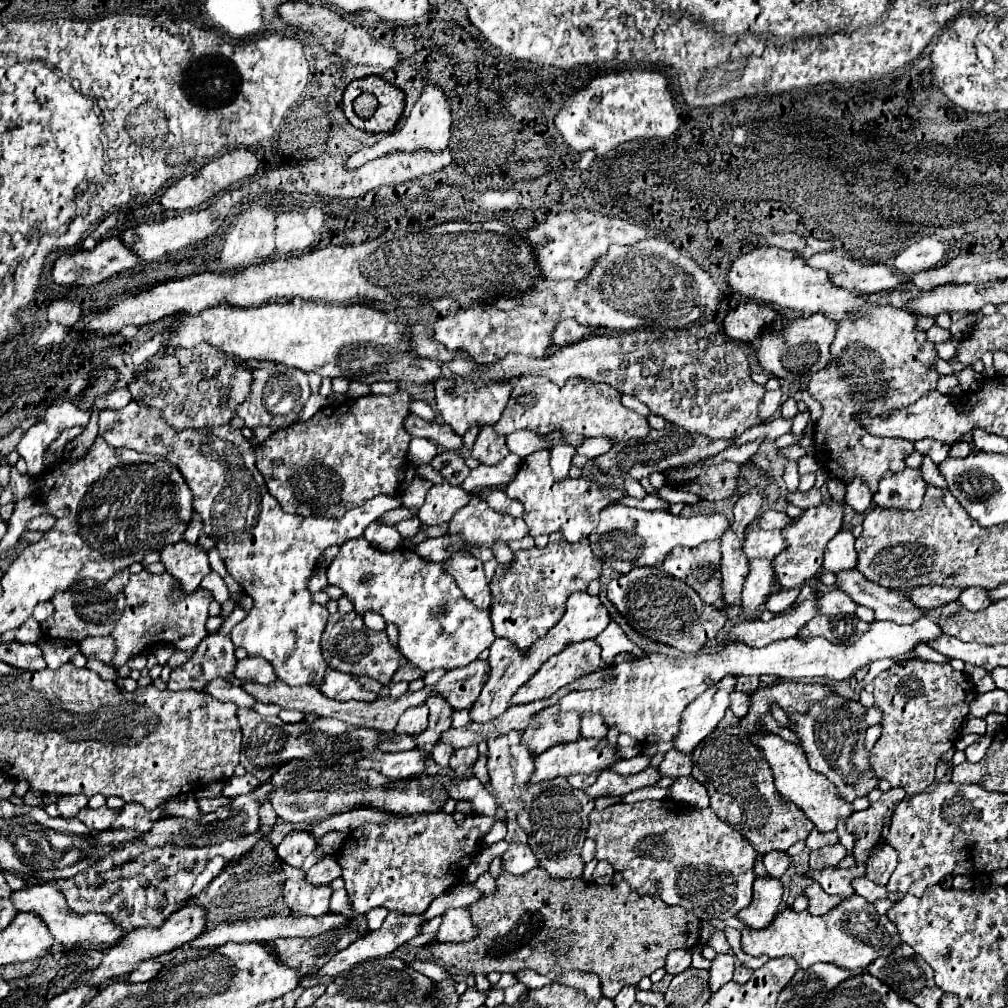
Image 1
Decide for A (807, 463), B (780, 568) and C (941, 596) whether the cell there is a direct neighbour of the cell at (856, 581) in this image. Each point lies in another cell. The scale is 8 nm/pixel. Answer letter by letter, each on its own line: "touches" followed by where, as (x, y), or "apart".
A: apart
B: apart
C: touches (910, 601)

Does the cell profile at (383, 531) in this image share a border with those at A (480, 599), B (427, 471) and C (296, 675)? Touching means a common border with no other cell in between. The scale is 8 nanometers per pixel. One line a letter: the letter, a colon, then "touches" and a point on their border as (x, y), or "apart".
A: apart
B: apart
C: touches (368, 527)

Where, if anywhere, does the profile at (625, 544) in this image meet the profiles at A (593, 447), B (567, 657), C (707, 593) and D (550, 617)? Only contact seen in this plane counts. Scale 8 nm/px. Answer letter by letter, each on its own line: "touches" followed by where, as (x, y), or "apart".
A: apart
B: apart
C: touches (686, 546)
D: touches (595, 555)

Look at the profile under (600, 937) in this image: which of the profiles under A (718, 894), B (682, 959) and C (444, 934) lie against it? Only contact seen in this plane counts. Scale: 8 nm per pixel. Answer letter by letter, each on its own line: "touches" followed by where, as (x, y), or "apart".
A: touches (660, 899)
B: touches (671, 950)
C: touches (463, 940)

